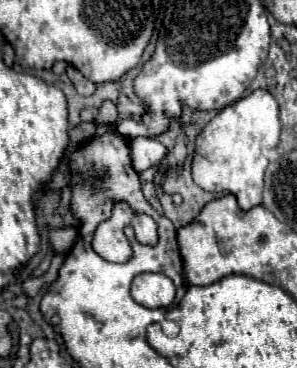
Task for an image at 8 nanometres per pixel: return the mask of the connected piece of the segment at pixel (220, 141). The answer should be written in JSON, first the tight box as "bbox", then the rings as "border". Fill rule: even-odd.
{"bbox":[192,90,280,210],"border":[[[254,90],[238,102],[220,110],[198,134],[196,154],[192,162],[194,182],[208,192],[230,192],[238,198],[242,210],[262,204],[264,172],[268,166],[268,150],[280,144],[280,106],[268,90]]]}

